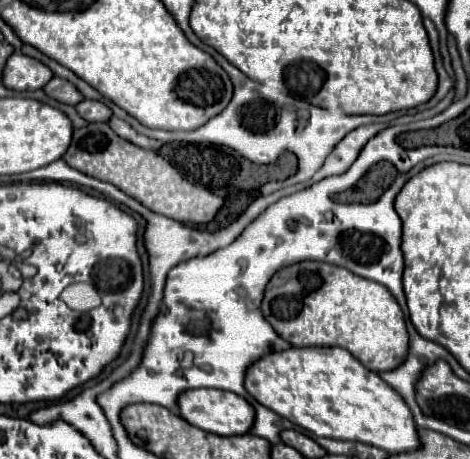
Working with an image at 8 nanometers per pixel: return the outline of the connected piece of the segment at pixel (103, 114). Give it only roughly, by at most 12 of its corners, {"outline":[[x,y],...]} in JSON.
{"outline":[[83,99],[77,113],[89,121],[107,121],[111,109],[101,101]]}

